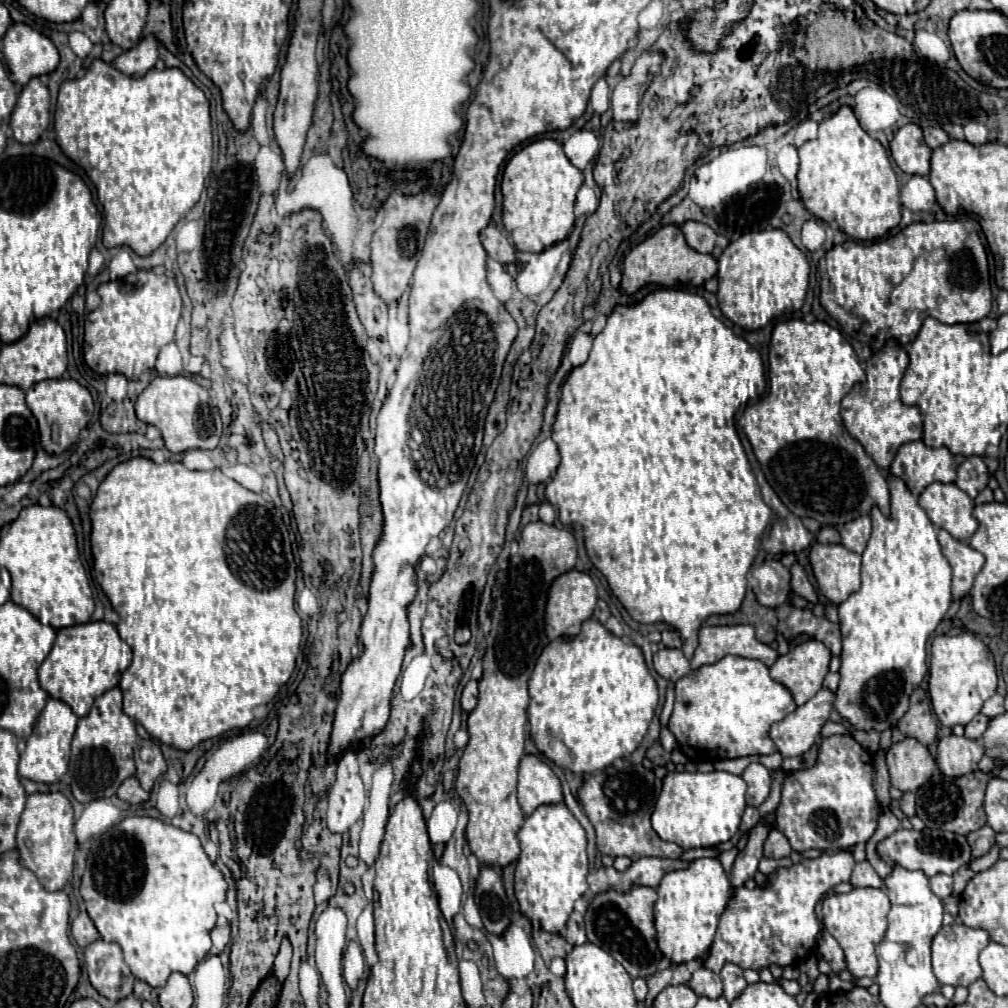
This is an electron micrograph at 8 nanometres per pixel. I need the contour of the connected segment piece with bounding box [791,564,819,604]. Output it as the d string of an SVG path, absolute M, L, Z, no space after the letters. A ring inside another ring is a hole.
M793 564L791 566L791 588L795 594L799 594L801 598L805 598L807 602L813 602L813 604L819 604L819 598L815 594L815 588L811 586L811 582L807 580L803 568L799 564Z

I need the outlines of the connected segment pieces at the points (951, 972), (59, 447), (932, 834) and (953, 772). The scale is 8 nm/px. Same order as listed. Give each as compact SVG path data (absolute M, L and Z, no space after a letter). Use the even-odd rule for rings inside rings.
M951 924L943 926L931 946L931 956L933 956L933 972L939 980L939 984L951 984L951 986L969 986L977 978L981 978L981 966L979 966L979 952L991 942L989 934L981 928L969 928L965 924Z
M73 378L37 382L25 394L27 394L27 406L31 408L33 416L39 422L39 434L41 434L43 448L49 454L65 452L77 440L81 428L85 428L93 416L91 392Z
M897 830L889 838L885 838L879 846L877 852L883 860L891 864L899 864L907 870L923 870L927 876L935 874L955 874L963 864L971 862L971 848L965 840L965 836L945 832L945 830Z
M951 734L939 740L937 766L945 776L957 778L957 776L975 772L981 756L983 756L983 748L977 740L959 738Z

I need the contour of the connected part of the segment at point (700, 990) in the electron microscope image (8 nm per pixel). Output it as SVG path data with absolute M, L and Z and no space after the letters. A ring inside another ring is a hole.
M705 966L697 968L689 980L689 986L691 990L697 994L697 996L707 996L707 998L719 998L723 994L723 984L721 984L721 978L707 970Z

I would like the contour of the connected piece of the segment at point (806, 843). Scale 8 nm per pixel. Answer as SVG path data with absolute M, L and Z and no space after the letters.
M839 734L839 736L829 736L821 742L815 766L787 774L787 778L781 784L781 802L777 806L775 828L785 834L791 848L797 852L805 852L809 848L819 848L823 852L847 850L871 838L879 814L881 814L881 804L873 790L873 758L865 748L861 748L859 742L855 742L851 734Z

